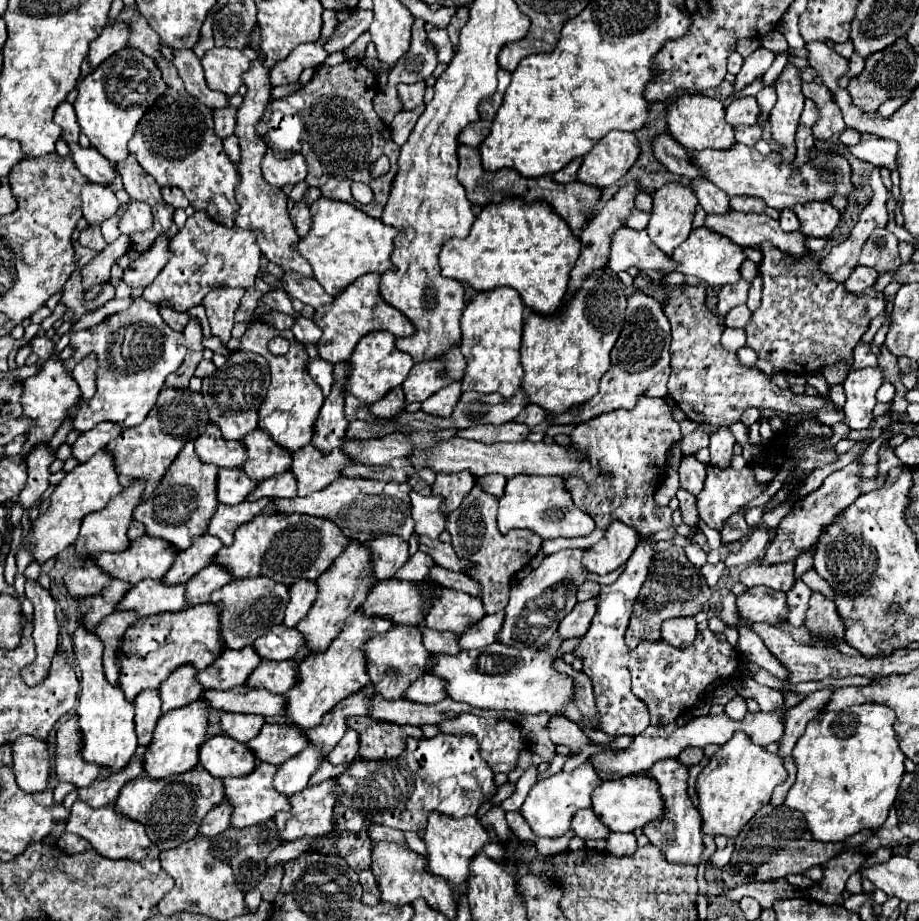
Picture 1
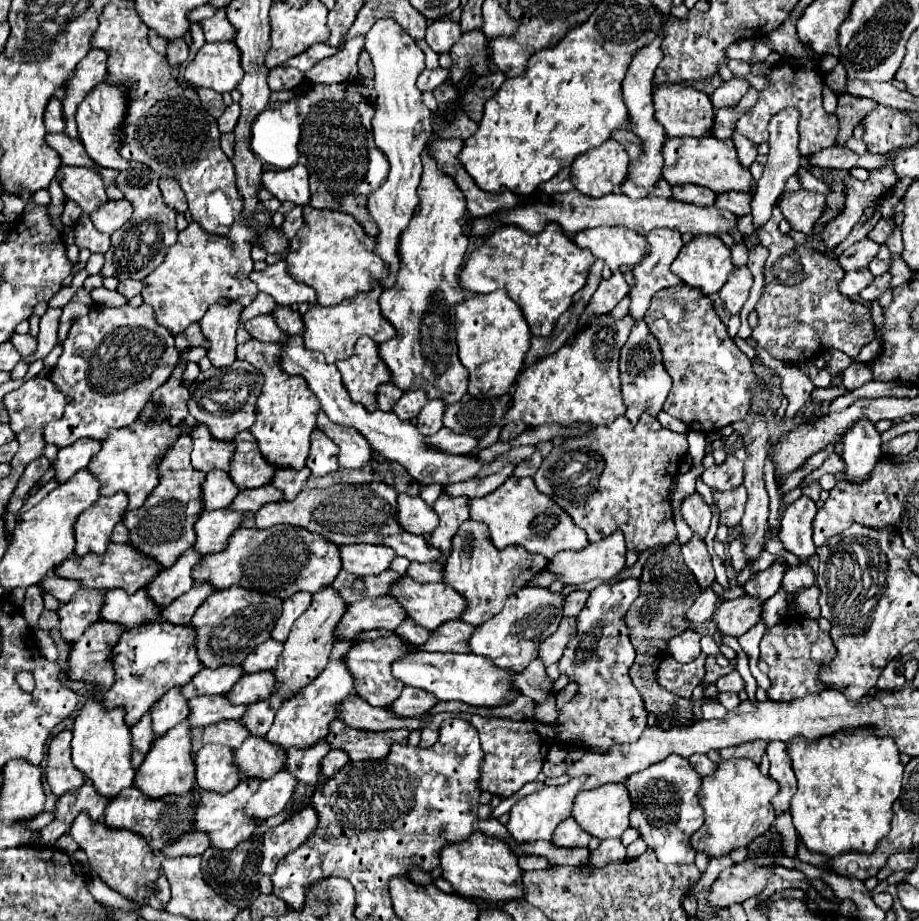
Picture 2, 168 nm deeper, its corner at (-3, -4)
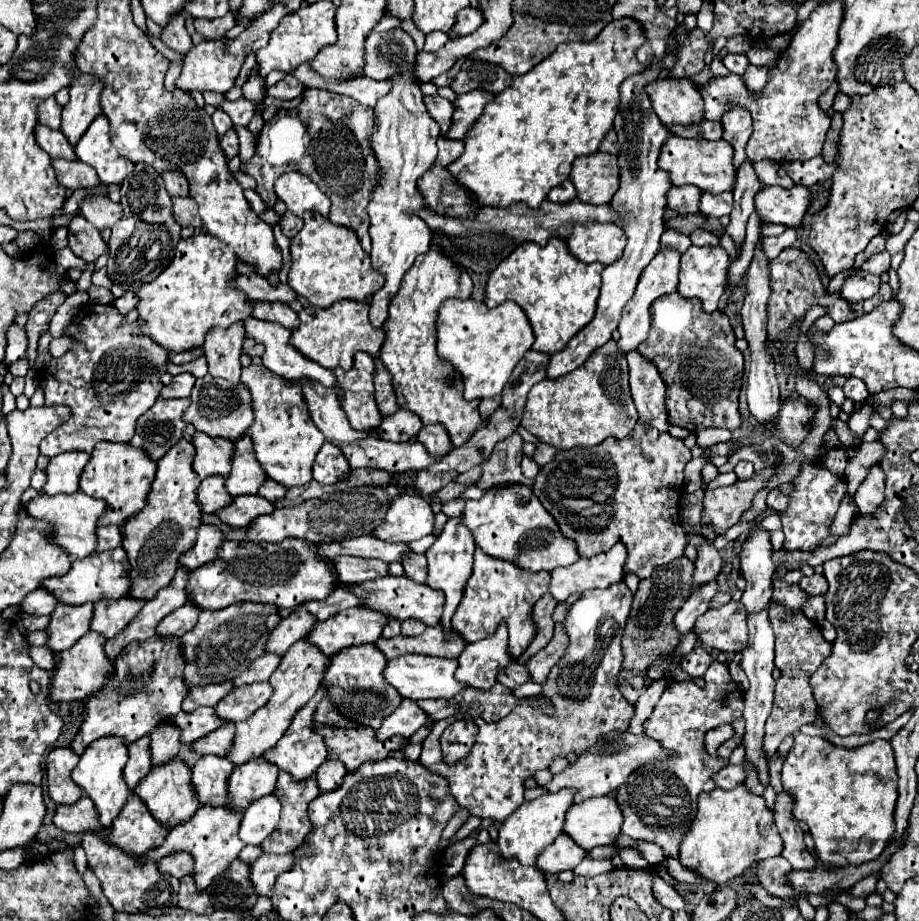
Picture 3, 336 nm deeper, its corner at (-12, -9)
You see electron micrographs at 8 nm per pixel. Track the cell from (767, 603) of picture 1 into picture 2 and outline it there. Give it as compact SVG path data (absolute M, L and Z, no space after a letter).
M740 596L736 600L722 602L712 614L712 622L716 624L720 636L738 638L760 620L760 612L762 612L760 602L748 596Z

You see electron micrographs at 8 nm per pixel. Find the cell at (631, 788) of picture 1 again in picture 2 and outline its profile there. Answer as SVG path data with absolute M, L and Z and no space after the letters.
M604 784L600 788L594 788L594 790L588 790L588 792L580 792L574 798L572 818L590 836L606 840L606 838L620 838L622 836L622 832L630 826L630 822L628 822L630 810L632 810L632 802L630 802L628 792L624 790L624 786L622 784Z

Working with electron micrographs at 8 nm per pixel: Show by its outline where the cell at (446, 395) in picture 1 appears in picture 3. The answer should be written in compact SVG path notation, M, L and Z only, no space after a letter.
M437 423L423 427L417 435L417 441L421 441L431 455L443 457L447 451L451 451L451 443L449 443L449 435L445 435L445 427L437 427Z

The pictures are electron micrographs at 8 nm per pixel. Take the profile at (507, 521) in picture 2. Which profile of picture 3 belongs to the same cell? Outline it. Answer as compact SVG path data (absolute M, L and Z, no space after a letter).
M503 485L489 489L479 501L467 501L463 523L471 529L475 543L491 557L517 563L529 571L553 571L561 565L571 565L579 559L577 543L565 539L553 515L541 507L529 485Z

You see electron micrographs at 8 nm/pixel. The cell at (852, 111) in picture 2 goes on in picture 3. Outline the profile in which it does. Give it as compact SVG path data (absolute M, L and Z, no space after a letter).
M835 113L831 129L827 133L825 147L823 147L823 157L825 157L827 163L837 159L837 139L839 139L839 133L841 133L841 123L843 123L843 113Z

